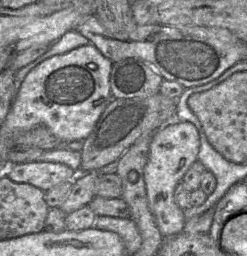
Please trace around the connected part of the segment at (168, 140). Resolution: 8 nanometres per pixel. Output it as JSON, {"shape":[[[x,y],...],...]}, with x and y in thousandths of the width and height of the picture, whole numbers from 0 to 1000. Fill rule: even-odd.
{"shape":[[[704,469],[615,531],[599,625],[583,656],[583,711],[603,816],[660,930],[700,926],[741,906],[745,820],[713,797],[704,746],[769,648],[798,625],[806,574],[802,512],[769,477]]]}

